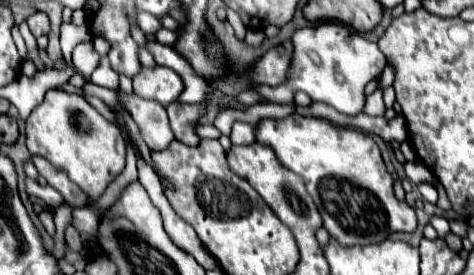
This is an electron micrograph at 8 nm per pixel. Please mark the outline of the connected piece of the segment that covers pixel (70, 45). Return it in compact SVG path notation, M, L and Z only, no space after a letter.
M63 23L60 28L60 46L65 62L73 66L71 60L73 49L80 42L91 39L92 37L87 26L76 27L71 23Z

